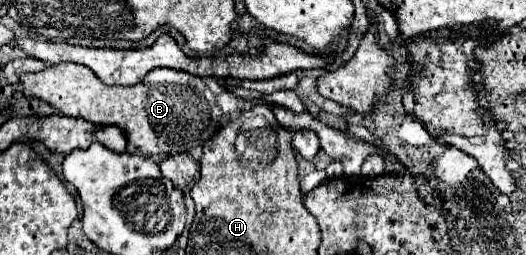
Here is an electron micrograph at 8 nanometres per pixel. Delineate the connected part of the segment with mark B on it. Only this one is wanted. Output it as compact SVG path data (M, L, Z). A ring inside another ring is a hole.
M60 62L54 64L42 72L36 74L22 74L20 76L24 94L36 96L52 104L60 114L70 116L70 118L84 118L94 124L118 124L124 128L126 138L132 146L136 146L140 152L146 156L152 154L176 154L190 150L192 146L202 146L224 122L232 120L236 114L242 110L250 110L252 106L258 104L258 100L240 100L234 94L230 94L222 84L218 84L216 78L200 78L192 76L182 70L172 70L172 68L154 68L144 76L142 82L134 86L106 86L104 82L98 80L98 76L82 66L82 64L72 64L72 62Z

